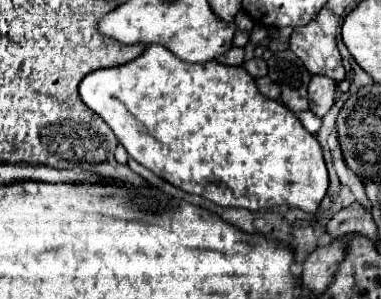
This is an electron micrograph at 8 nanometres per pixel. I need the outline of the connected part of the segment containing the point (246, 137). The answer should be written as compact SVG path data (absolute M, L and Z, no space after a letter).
M151 45L135 61L129 61L121 67L109 67L109 69L99 69L99 71L89 73L79 85L79 95L81 95L83 103L113 129L119 143L127 149L129 157L133 157L143 167L151 169L157 177L165 179L167 183L171 183L187 193L205 197L219 207L241 207L241 209L249 209L249 211L259 211L259 209L271 209L275 205L289 205L289 207L299 207L303 211L315 213L319 203L323 201L323 197L327 193L329 175L327 175L327 167L323 161L319 141L315 139L315 135L311 135L309 131L305 131L299 125L299 121L291 109L287 109L283 103L277 103L277 101L263 97L255 85L255 79L243 67L227 67L227 65L221 65L215 61L189 65L189 63L173 59L173 55L163 45Z

